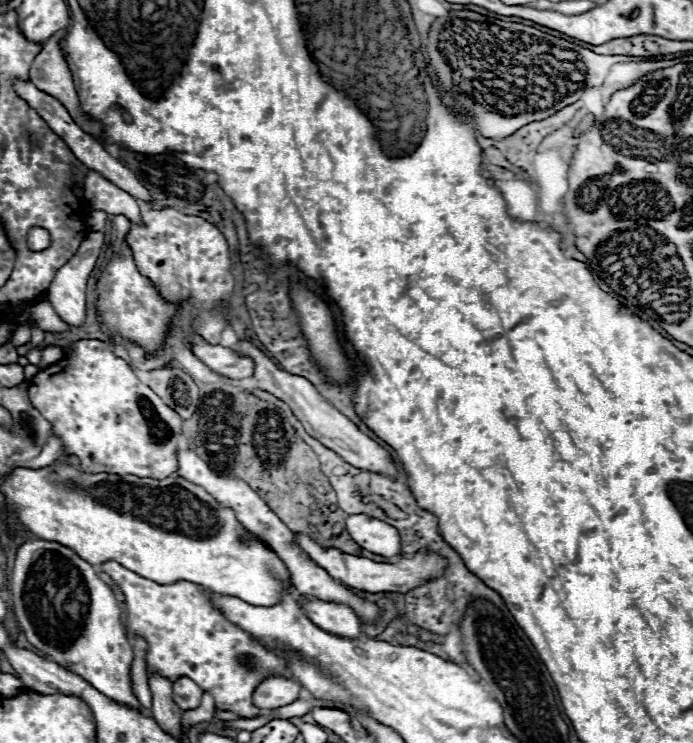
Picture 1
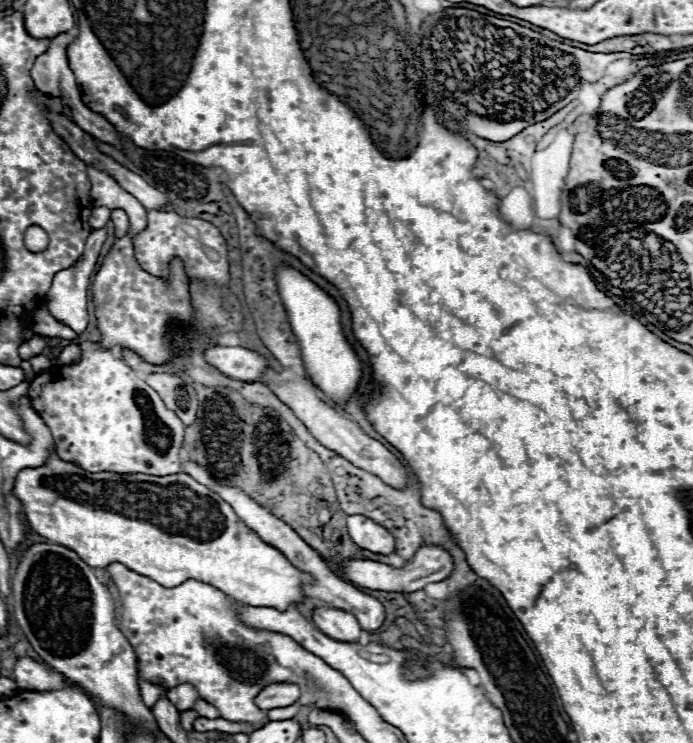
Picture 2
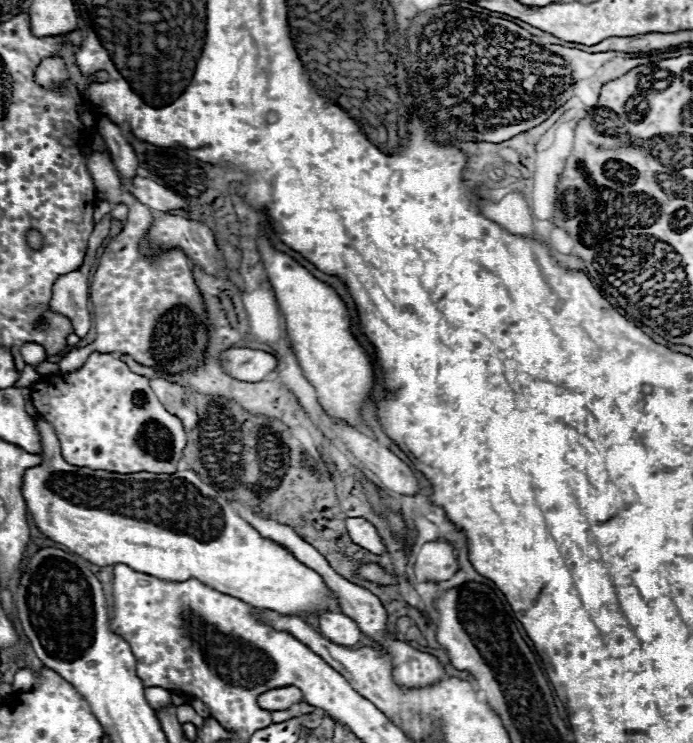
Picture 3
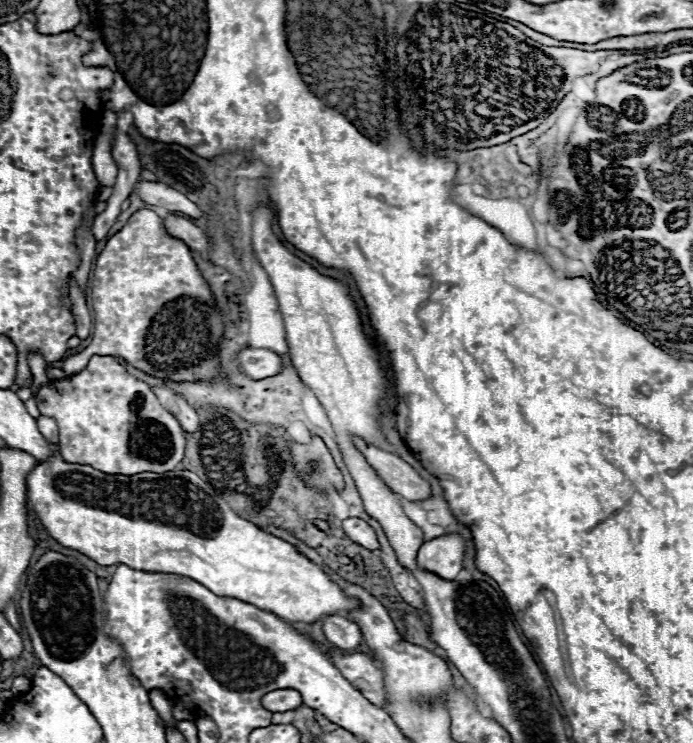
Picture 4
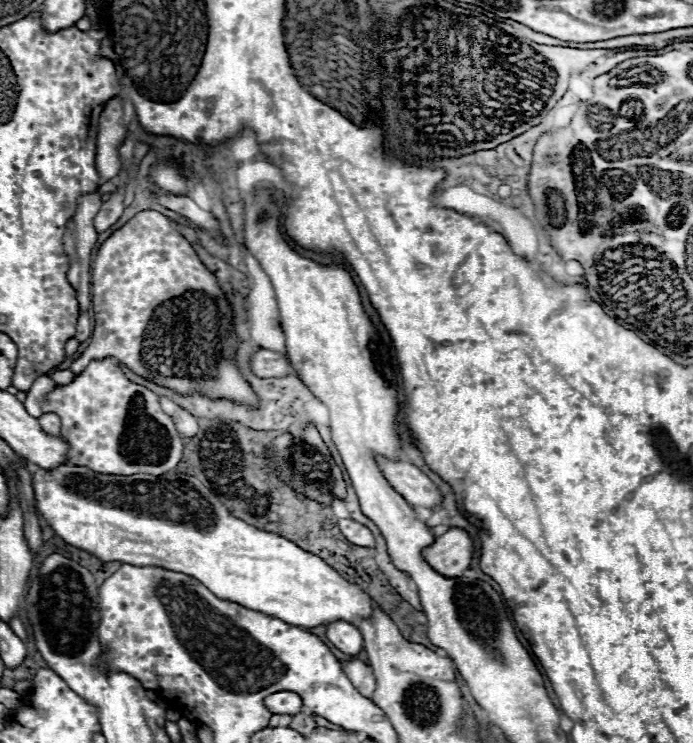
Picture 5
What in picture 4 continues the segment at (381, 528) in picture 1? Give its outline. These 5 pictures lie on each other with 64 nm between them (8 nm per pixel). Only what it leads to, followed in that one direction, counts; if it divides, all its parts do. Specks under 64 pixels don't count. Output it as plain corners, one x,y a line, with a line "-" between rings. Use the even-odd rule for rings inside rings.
346,518
342,520
342,528
346,532
346,536
350,540
354,540
356,544
368,548
368,550
378,550
380,544
378,544
378,538
376,538
376,532
360,518

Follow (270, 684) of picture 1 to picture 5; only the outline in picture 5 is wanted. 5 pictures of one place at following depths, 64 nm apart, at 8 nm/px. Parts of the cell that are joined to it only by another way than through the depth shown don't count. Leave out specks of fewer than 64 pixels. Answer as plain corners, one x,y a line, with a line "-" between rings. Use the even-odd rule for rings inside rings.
274,692
268,698
264,698
264,704
272,714
290,714
290,716
298,714
302,708
302,700
294,692

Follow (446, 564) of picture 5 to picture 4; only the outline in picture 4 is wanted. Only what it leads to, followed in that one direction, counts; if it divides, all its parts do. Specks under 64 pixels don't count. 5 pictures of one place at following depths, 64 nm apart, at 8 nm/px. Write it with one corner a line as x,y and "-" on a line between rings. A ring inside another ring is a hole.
444,534
430,542
424,542
418,550
418,566
438,574
444,580
454,580
458,572
464,568
466,540
462,536

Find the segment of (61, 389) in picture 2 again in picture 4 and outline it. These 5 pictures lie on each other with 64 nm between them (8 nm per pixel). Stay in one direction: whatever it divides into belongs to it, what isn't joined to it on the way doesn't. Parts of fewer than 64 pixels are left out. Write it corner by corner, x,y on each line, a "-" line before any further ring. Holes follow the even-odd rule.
92,356
88,366
62,380
50,382
36,396
42,416
52,416
60,428
60,454
70,464
88,464
104,474
164,474
184,458
184,432
166,412
152,388
136,380
112,356

